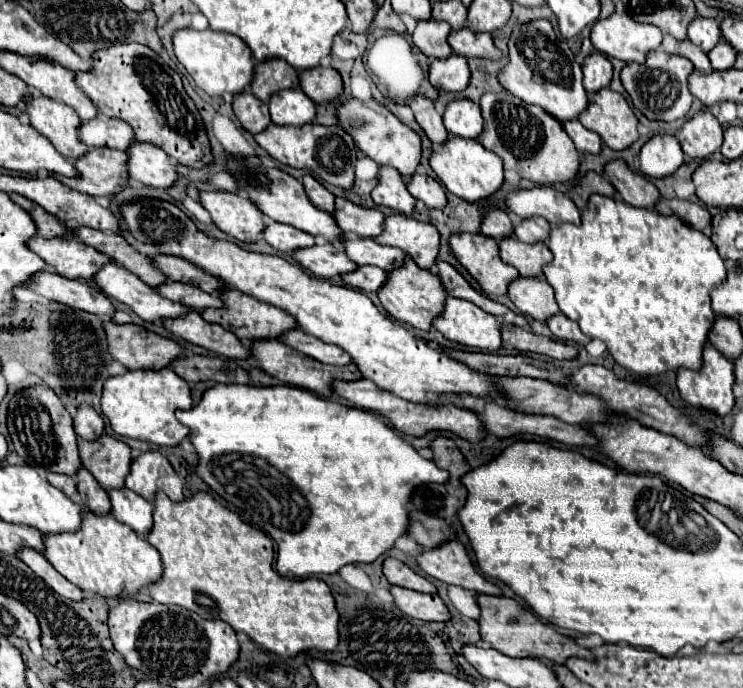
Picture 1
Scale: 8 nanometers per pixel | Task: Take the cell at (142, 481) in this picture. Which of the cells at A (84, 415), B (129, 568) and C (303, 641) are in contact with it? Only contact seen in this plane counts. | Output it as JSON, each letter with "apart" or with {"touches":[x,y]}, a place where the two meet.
{"A":"apart","B":"apart","C":{"touches":[166,496]}}

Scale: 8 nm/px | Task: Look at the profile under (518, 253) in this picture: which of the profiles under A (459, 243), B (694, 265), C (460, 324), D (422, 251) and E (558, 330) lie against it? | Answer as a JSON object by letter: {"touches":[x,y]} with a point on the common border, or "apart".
{"A":{"touches":[506,262]},"B":{"touches":[549,262]},"C":"apart","D":"apart","E":"apart"}

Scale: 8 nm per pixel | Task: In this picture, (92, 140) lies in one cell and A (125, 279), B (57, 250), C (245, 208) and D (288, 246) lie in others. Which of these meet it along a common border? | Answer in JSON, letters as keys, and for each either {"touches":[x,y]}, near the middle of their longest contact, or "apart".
{"A":"apart","B":"apart","C":"apart","D":"apart"}

